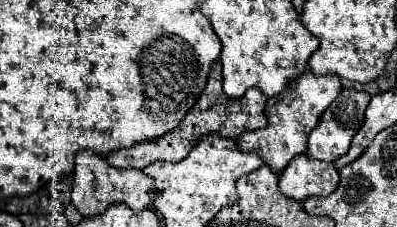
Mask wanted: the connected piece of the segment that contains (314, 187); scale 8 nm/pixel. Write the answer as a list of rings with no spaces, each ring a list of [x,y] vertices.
[[[298,154],[280,174],[280,192],[288,198],[304,202],[310,196],[328,196],[338,186],[340,172],[334,162],[314,160],[308,154]]]

